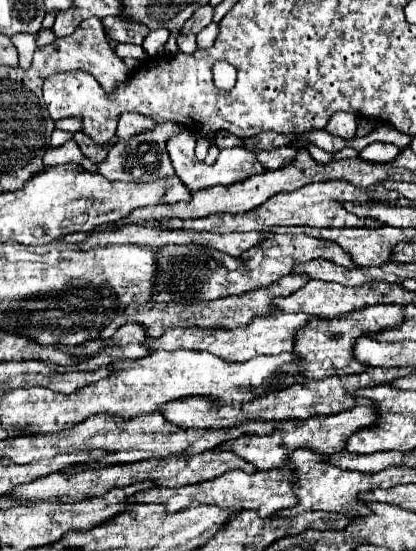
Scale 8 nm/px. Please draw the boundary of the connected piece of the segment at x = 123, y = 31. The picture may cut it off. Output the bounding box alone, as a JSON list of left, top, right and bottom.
[101,16,149,44]

